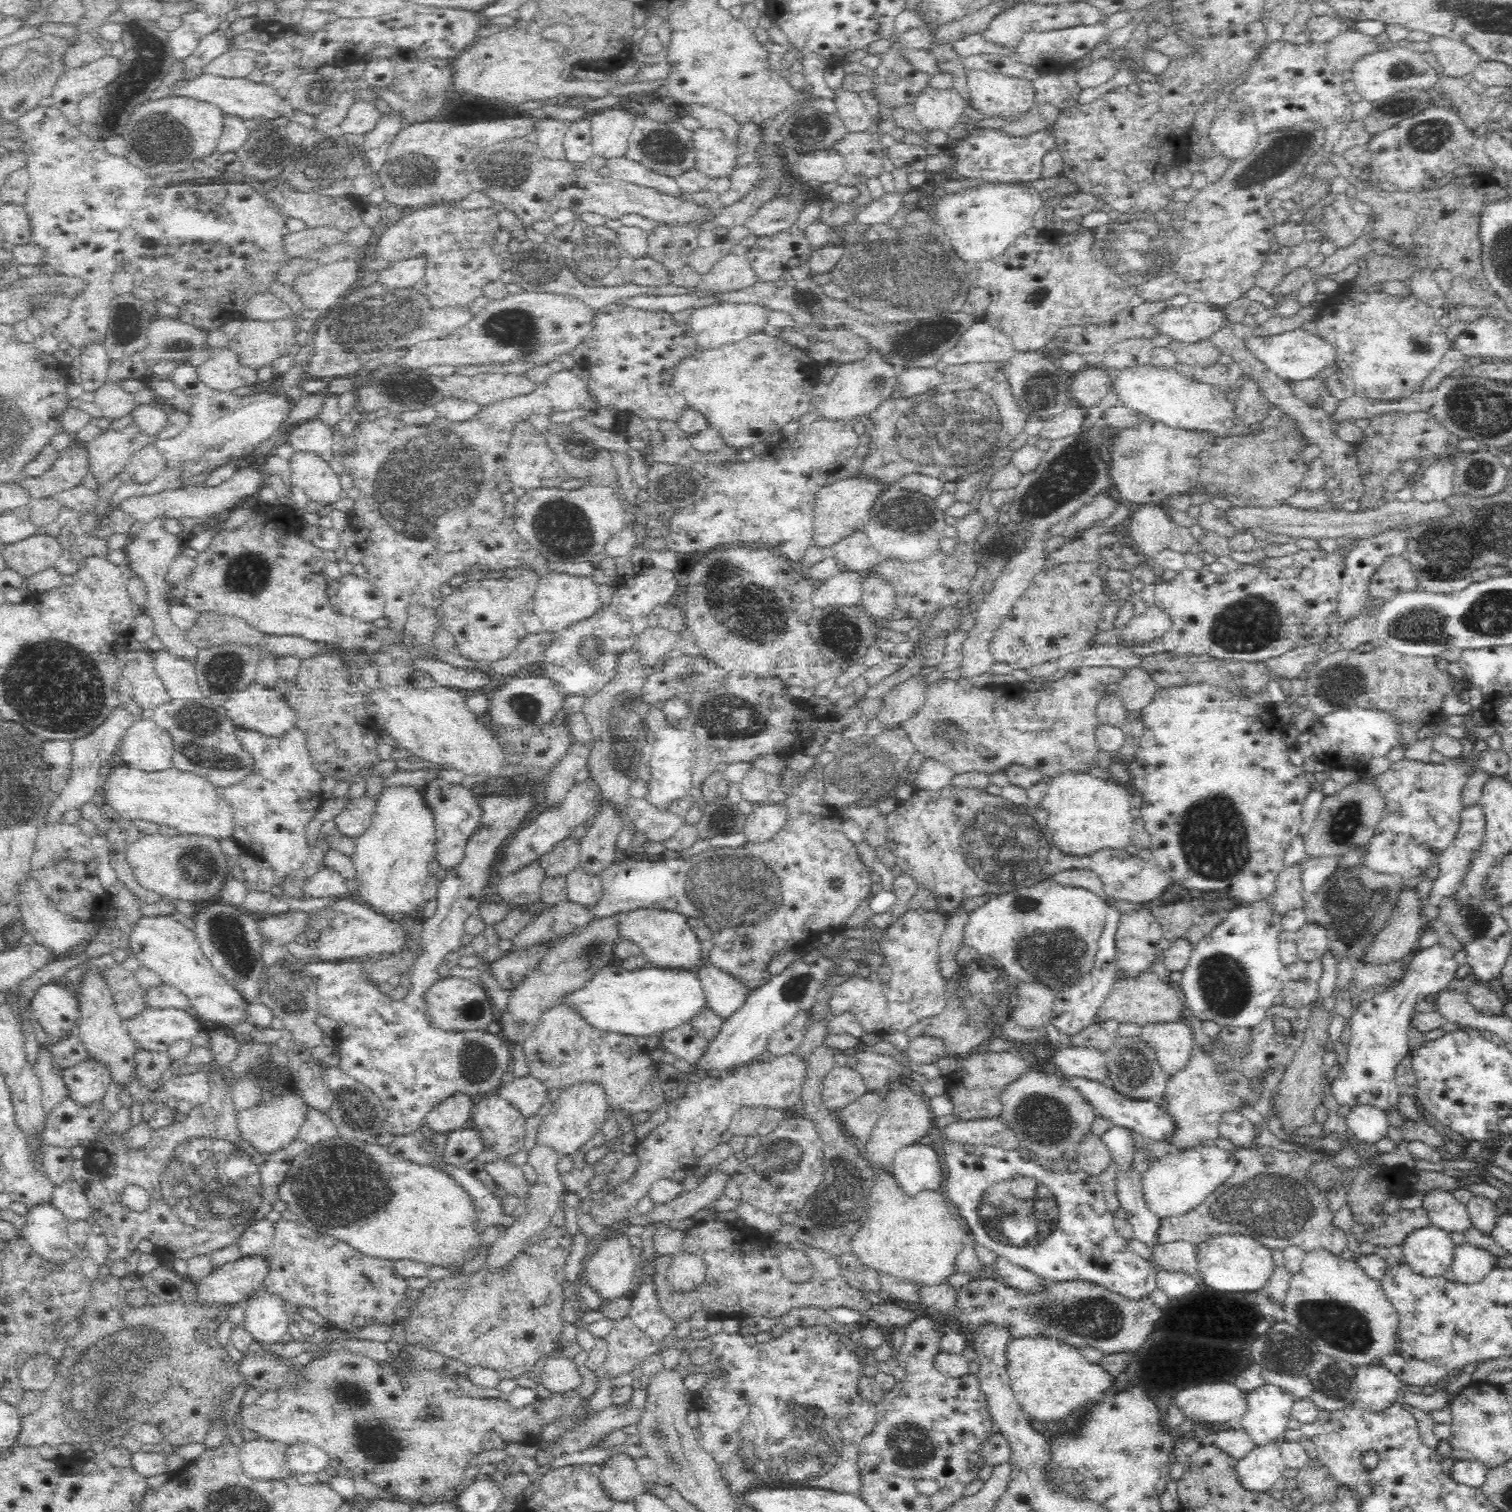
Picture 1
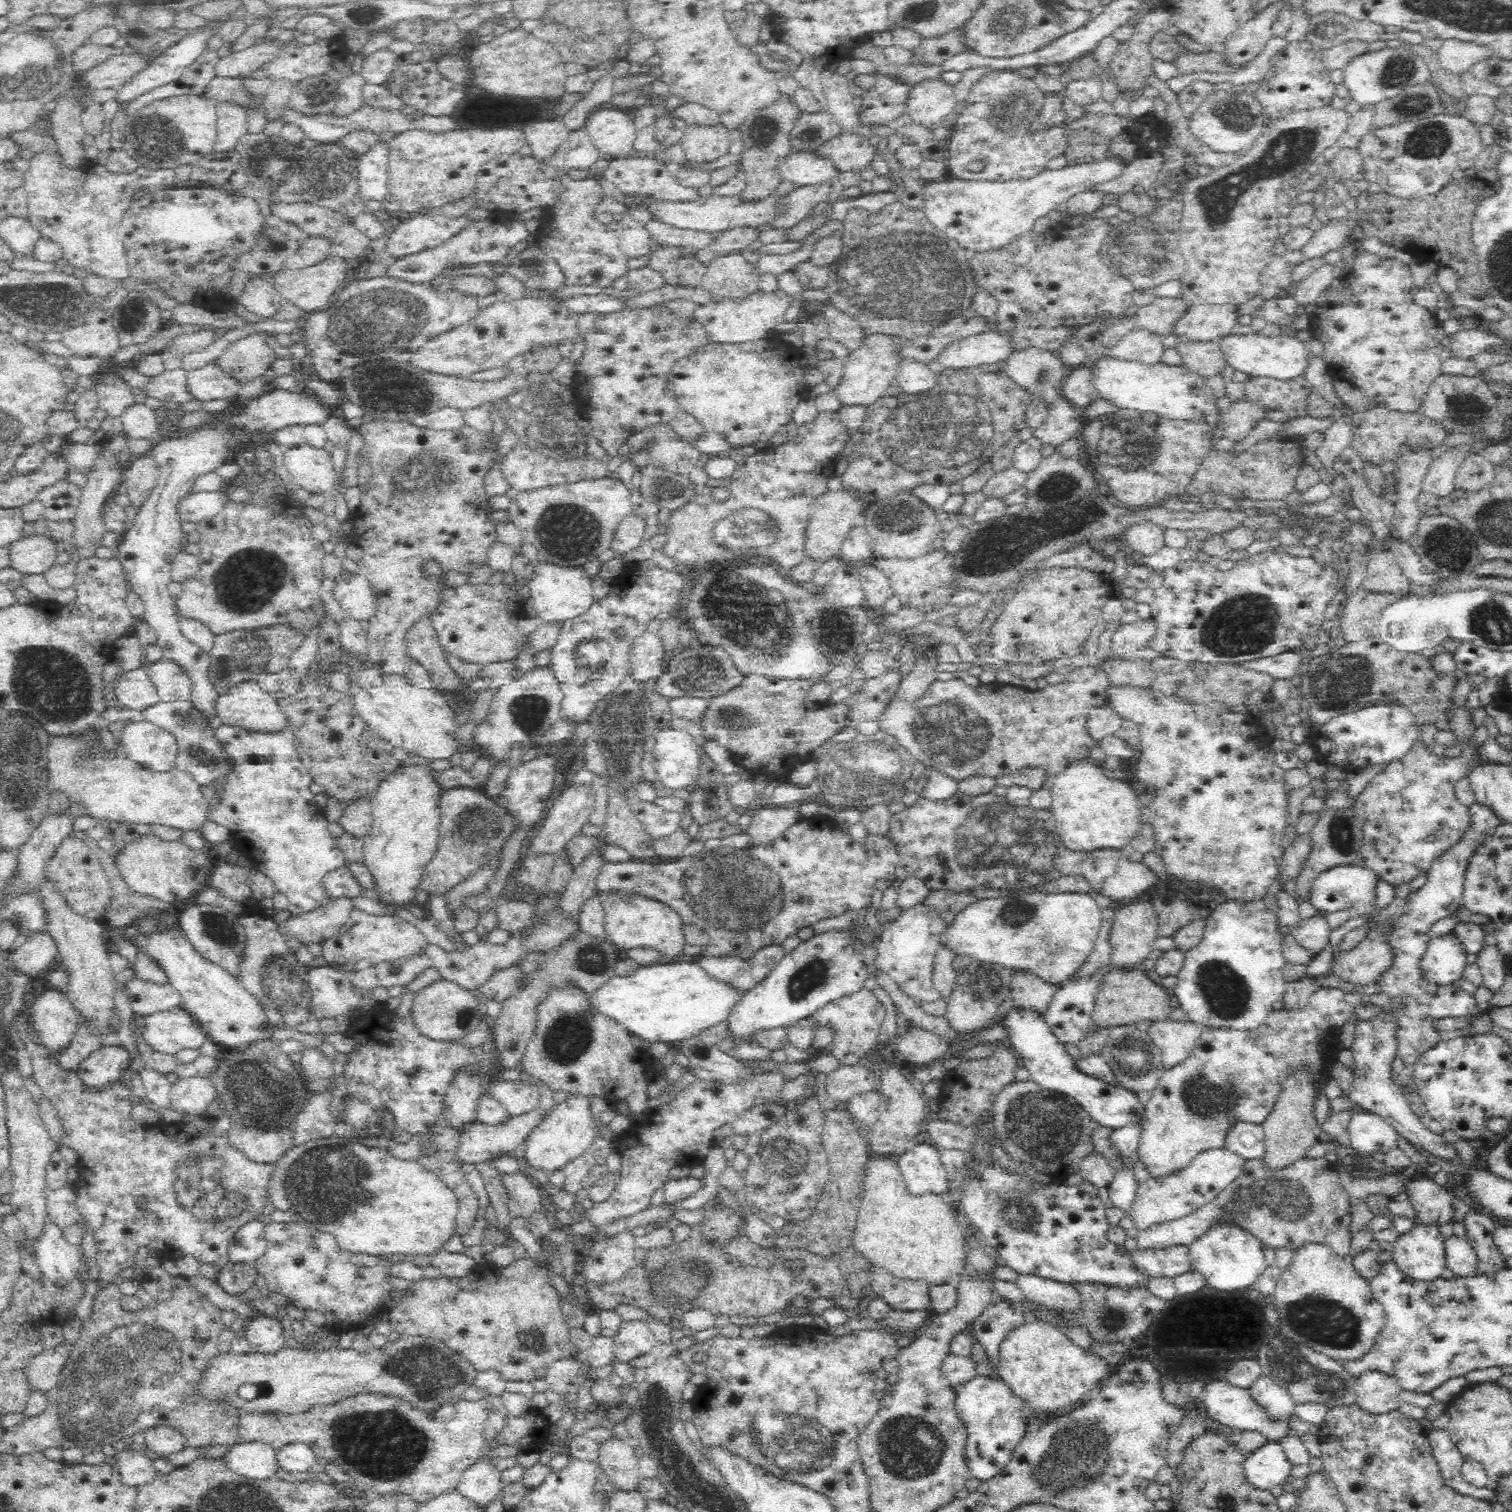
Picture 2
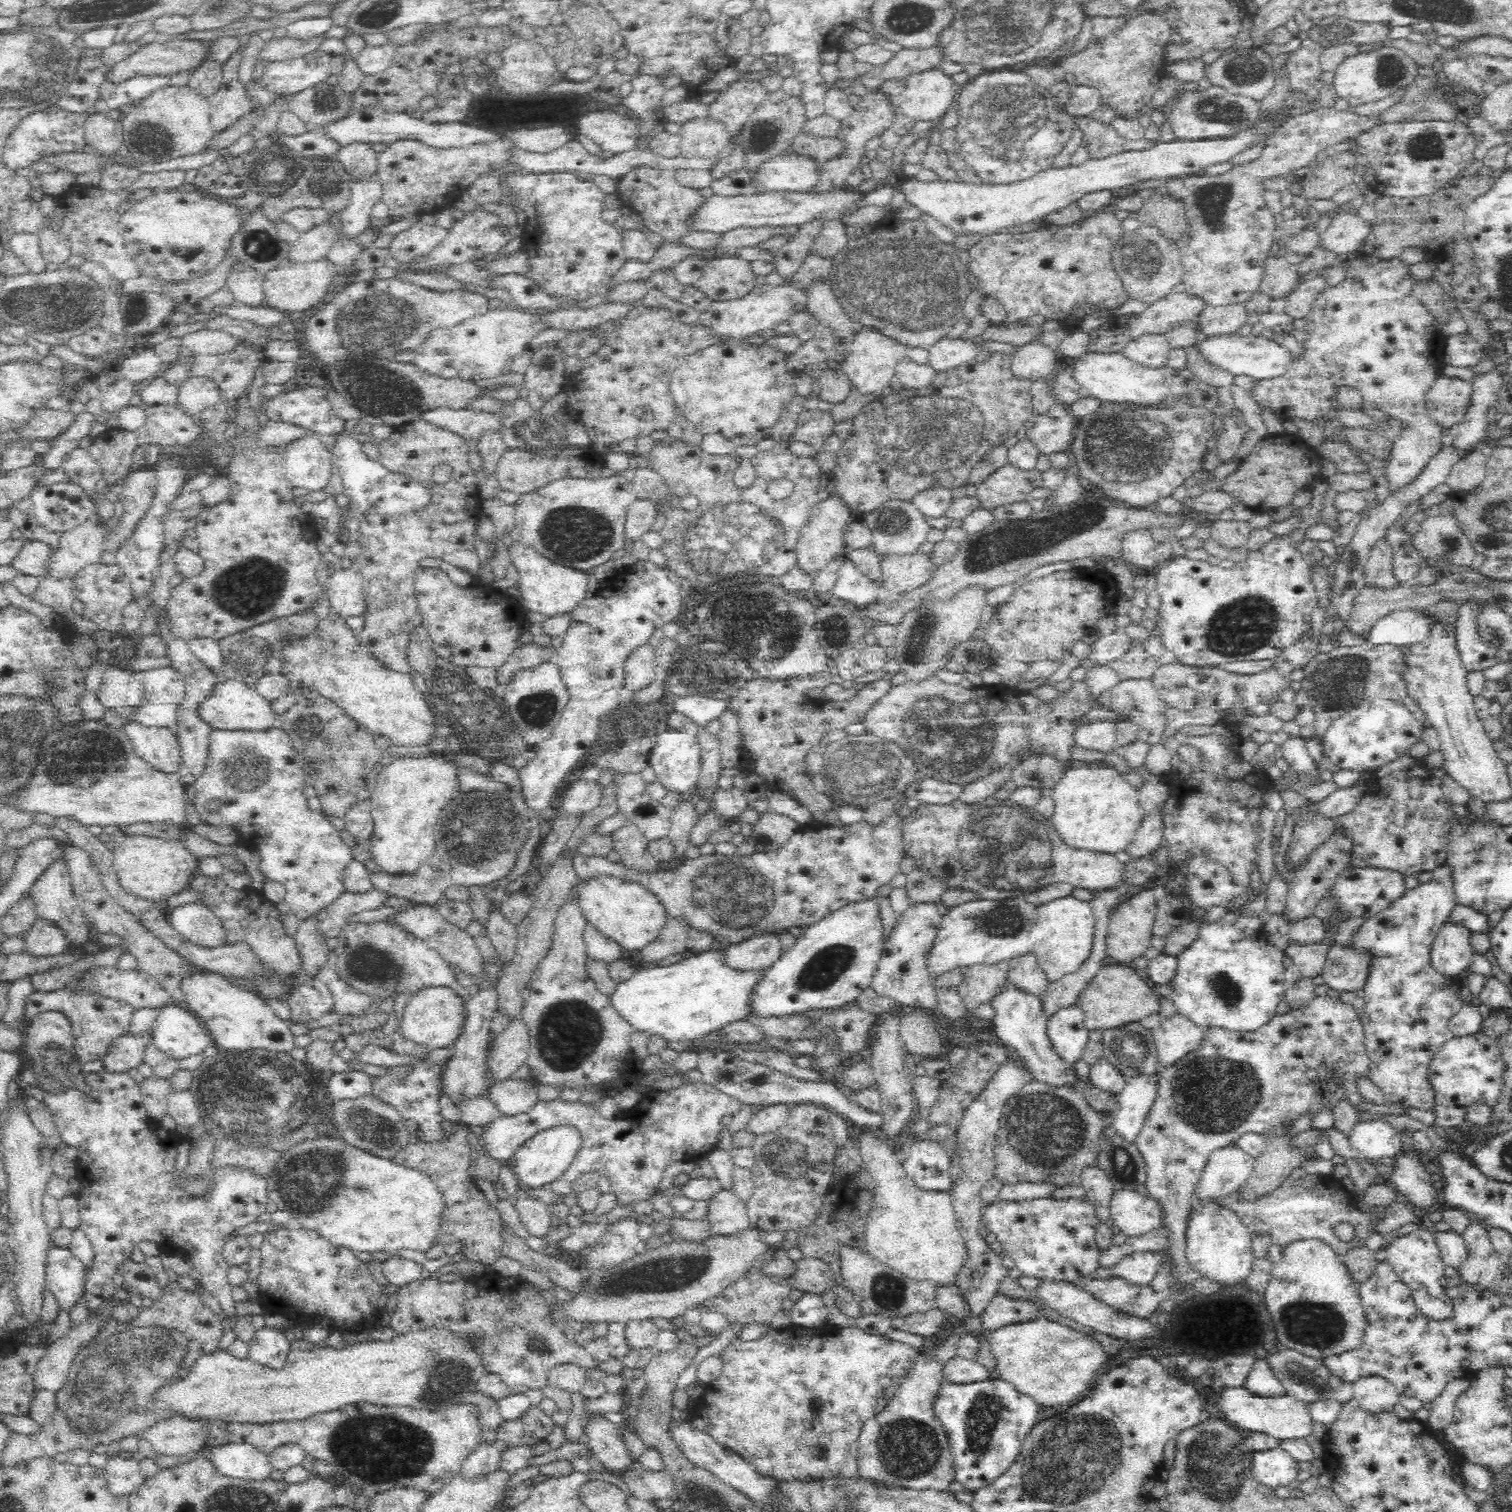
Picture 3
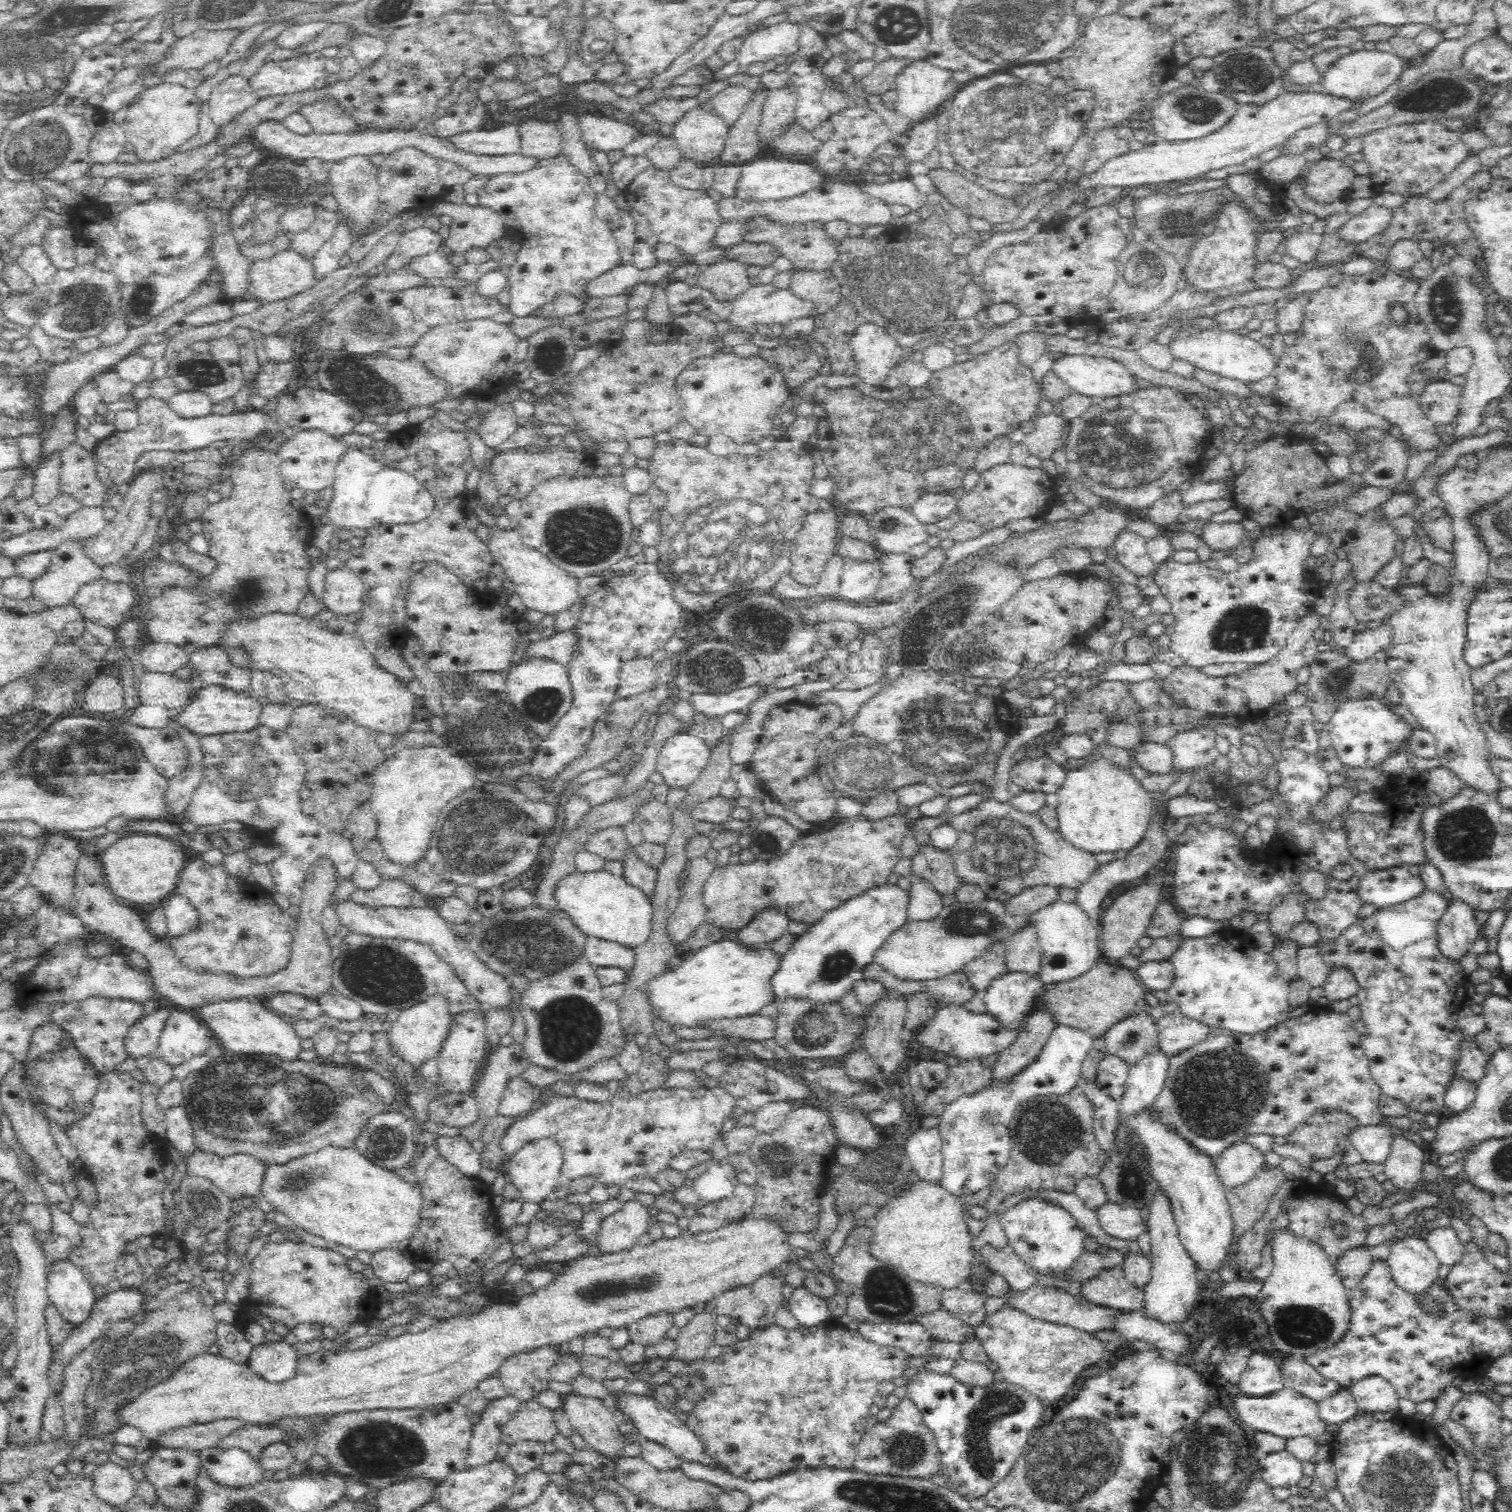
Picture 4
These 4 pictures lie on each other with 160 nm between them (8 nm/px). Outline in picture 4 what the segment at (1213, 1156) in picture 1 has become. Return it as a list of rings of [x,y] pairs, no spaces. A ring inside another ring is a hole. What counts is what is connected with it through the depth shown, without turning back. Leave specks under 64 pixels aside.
[[[1238,1141],[1227,1146],[1216,1156],[1212,1162],[1213,1173],[1220,1181],[1220,1186],[1227,1192],[1246,1184],[1264,1162],[1263,1153],[1250,1143]],[[1121,1199],[1119,1202],[1108,1200],[1097,1210],[1097,1215],[1103,1229],[1114,1238],[1136,1241],[1146,1232],[1146,1220],[1142,1218],[1140,1207],[1121,1202]]]

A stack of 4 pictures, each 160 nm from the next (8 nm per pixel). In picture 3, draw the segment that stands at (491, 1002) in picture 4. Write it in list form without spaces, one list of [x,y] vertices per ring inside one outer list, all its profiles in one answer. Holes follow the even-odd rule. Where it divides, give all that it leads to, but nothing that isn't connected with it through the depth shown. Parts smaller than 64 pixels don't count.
[[[416,904],[405,913],[400,913],[394,919],[404,924],[409,932],[416,934],[428,946],[437,950],[441,954],[441,957],[449,960],[451,964],[460,966],[460,969],[464,969],[470,973],[476,973],[480,969],[481,952],[474,944],[474,939],[465,929],[459,929],[456,925],[444,920],[435,907]]]

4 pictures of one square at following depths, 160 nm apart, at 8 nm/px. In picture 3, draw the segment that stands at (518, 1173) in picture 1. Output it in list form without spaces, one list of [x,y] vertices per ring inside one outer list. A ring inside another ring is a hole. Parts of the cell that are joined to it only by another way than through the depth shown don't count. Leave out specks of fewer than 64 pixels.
[[[523,1184],[517,1186],[514,1206],[521,1224],[532,1236],[546,1237],[550,1226],[550,1211],[548,1207],[531,1194],[528,1194]]]

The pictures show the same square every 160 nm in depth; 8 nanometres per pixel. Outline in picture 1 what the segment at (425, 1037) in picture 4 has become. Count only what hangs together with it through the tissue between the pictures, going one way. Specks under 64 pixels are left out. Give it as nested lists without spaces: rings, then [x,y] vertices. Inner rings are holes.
[[[448,976],[441,978],[425,994],[426,1008],[433,1022],[444,1030],[480,1030],[495,1021],[493,1002],[488,998],[484,986],[468,978]]]

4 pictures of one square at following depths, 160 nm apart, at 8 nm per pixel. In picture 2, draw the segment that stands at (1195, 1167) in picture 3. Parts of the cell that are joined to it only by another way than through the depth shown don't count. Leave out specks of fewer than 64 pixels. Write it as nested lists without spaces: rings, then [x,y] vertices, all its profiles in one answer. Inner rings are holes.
[[[1320,987],[1309,998],[1306,1006],[1301,1009],[1286,1010],[1285,1008],[1282,1008],[1279,1010],[1273,1010],[1267,1016],[1266,1022],[1262,1024],[1262,1026],[1259,1026],[1256,1030],[1221,1029],[1216,1027],[1211,1027],[1209,1030],[1206,1029],[1200,1035],[1200,1038],[1198,1038],[1194,1050],[1191,1050],[1190,1056],[1185,1058],[1180,1064],[1173,1066],[1172,1069],[1167,1070],[1164,1074],[1162,1074],[1156,1088],[1152,1091],[1150,1100],[1146,1104],[1146,1126],[1143,1127],[1141,1134],[1138,1157],[1140,1157],[1145,1164],[1147,1171],[1150,1174],[1162,1174],[1162,1172],[1166,1170],[1178,1170],[1179,1167],[1186,1166],[1186,1164],[1190,1162],[1191,1158],[1194,1158],[1194,1155],[1198,1154],[1198,1152],[1202,1152],[1202,1150],[1222,1148],[1224,1146],[1226,1130],[1228,1130],[1228,1128],[1234,1125],[1237,1121],[1263,1125],[1265,1119],[1268,1117],[1268,1113],[1272,1110],[1272,1106],[1274,1106],[1274,1100],[1276,1098],[1276,1094],[1278,1094],[1278,1084],[1282,1082],[1282,1080],[1286,1078],[1292,1070],[1295,1070],[1295,1068],[1299,1066],[1300,1062],[1309,1062],[1309,1066],[1312,1066],[1314,1073],[1318,1070],[1326,1070],[1326,1078],[1329,1079],[1329,1084],[1332,1084],[1330,1076],[1328,1076],[1328,1066],[1334,1061],[1334,1056],[1332,1056],[1332,1054],[1338,1050],[1340,1046],[1336,1041],[1336,1035],[1339,1033],[1343,1024],[1350,1019],[1351,1014],[1358,1004],[1360,1004],[1360,999],[1359,995],[1356,993],[1344,992],[1344,990],[1340,990],[1339,987]],[[1330,1041],[1333,1041],[1336,1046],[1331,1048]],[[1320,1046],[1322,1049],[1320,1049],[1319,1052],[1318,1049]],[[1263,1156],[1244,1159],[1242,1170],[1239,1171],[1238,1176],[1210,1202],[1197,1208],[1194,1212],[1178,1218],[1178,1220],[1153,1224],[1144,1230],[1138,1231],[1136,1236],[1137,1244],[1142,1250],[1174,1245],[1189,1247],[1197,1238],[1214,1228],[1222,1225],[1234,1225],[1252,1233],[1264,1247],[1268,1246],[1268,1248],[1273,1248],[1274,1250],[1288,1247],[1299,1249],[1304,1245],[1320,1243],[1328,1245],[1336,1254],[1347,1257],[1351,1241],[1348,1229],[1351,1219],[1350,1212],[1348,1212],[1347,1216],[1349,1201],[1340,1188],[1336,1190],[1336,1188],[1332,1188],[1332,1182],[1328,1184],[1328,1180],[1332,1180],[1332,1178],[1339,1180],[1338,1172],[1332,1168],[1334,1165],[1335,1163],[1330,1163],[1326,1157],[1309,1158],[1304,1156],[1288,1162],[1286,1166],[1280,1167],[1270,1167]]]

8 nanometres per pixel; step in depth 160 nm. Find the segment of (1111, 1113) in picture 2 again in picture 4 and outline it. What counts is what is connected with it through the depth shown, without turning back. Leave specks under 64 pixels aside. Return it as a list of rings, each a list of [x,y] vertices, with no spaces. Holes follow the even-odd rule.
[[[1020,972],[1002,974],[981,994],[988,1014],[1012,1033],[1024,1033],[1027,1018],[1045,994],[1042,980]]]

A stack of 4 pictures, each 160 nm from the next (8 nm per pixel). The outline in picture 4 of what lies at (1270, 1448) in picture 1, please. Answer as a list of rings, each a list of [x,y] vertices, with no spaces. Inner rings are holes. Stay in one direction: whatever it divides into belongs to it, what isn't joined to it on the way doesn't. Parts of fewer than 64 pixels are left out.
[[[1286,1450],[1258,1454],[1258,1459],[1258,1475],[1271,1488],[1294,1489],[1303,1477],[1302,1462]]]

